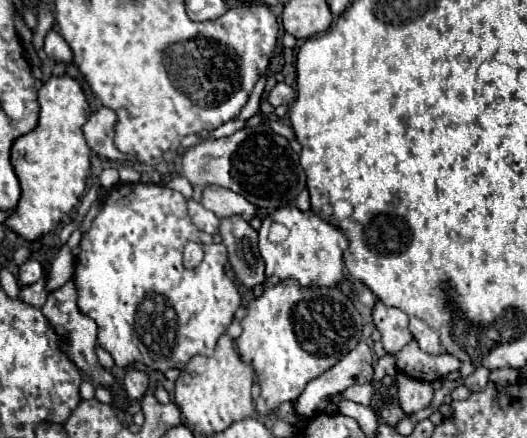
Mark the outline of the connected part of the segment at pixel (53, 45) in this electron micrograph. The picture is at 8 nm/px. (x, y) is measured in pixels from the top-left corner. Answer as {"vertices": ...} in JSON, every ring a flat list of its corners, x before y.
{"vertices":[[49,30,49,32,47,32,43,50,45,50,45,54,47,54,49,58,53,58,53,60,63,60,63,62,71,62,71,60,73,60,71,48,69,48,67,42,61,38,61,34,55,32,55,30]]}

